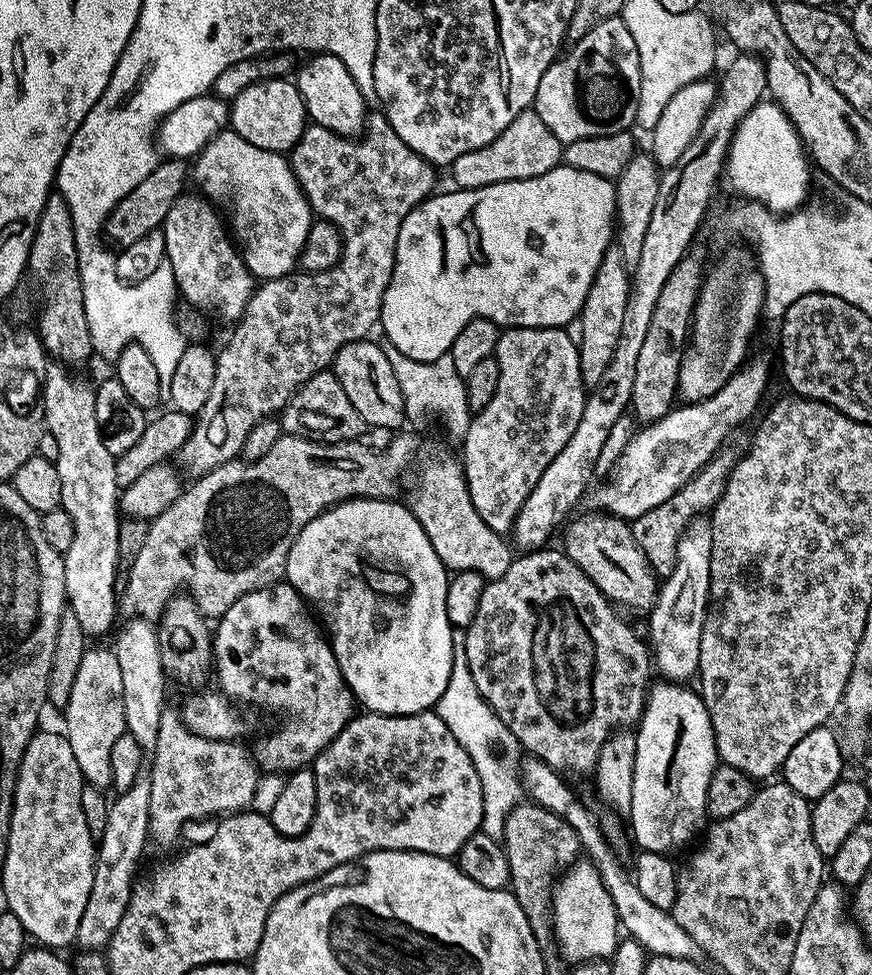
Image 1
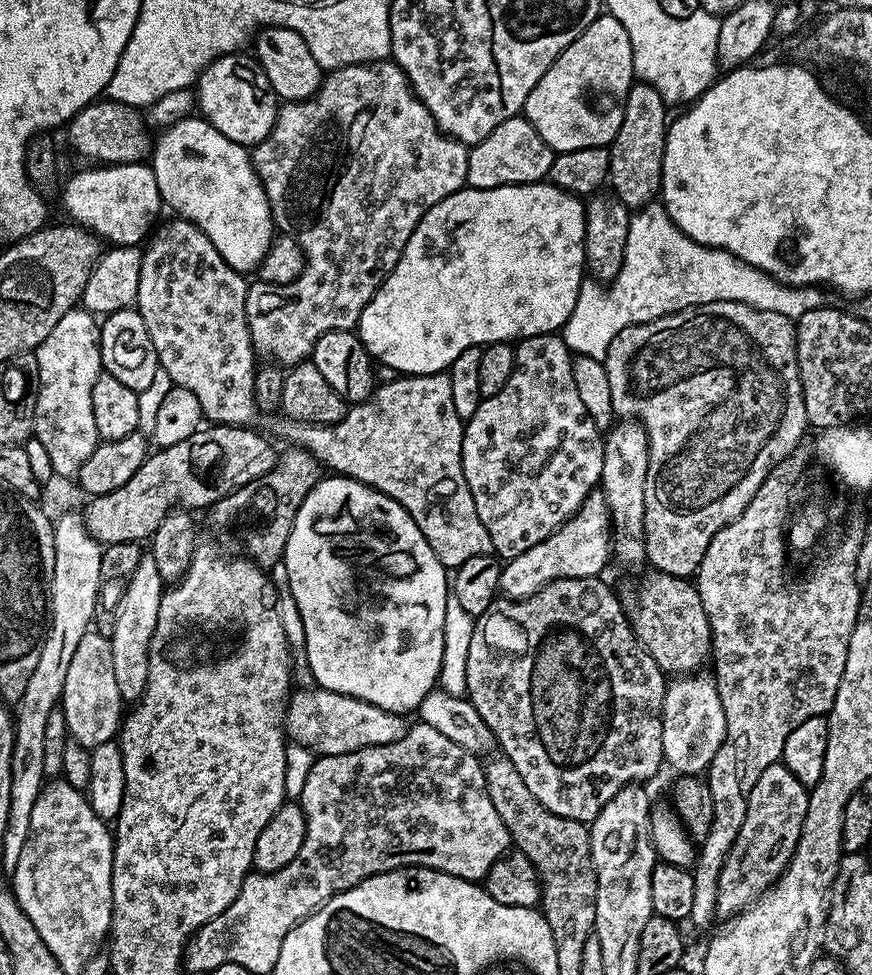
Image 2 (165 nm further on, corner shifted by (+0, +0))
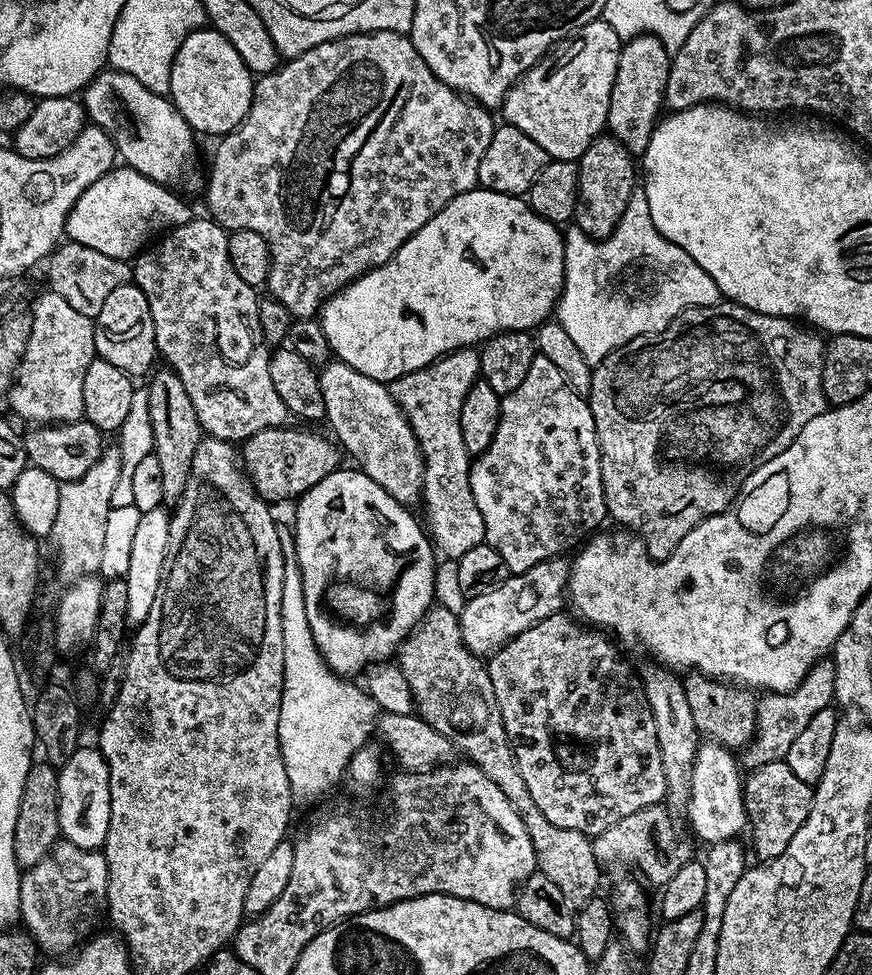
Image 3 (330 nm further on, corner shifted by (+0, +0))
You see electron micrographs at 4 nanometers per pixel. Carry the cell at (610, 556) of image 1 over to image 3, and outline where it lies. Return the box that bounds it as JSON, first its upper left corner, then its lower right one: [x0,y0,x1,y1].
[683,671,757,750]

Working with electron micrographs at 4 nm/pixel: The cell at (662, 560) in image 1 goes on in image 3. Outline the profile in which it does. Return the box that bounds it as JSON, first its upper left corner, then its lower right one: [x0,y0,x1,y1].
[586,302,826,560]

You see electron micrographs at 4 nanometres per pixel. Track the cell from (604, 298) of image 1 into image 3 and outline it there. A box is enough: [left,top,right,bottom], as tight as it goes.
[574,134,638,240]

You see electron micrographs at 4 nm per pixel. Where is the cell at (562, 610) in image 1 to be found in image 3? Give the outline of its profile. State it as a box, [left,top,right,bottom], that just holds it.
[486,611,670,838]

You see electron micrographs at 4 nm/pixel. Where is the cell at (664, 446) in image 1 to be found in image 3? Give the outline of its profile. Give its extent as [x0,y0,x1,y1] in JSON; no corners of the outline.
[459,559,569,658]

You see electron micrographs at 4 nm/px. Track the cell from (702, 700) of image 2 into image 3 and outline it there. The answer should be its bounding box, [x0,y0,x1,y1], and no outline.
[686,742,749,846]

